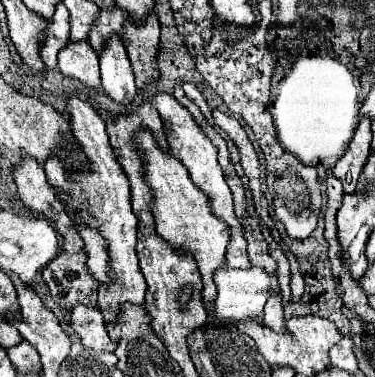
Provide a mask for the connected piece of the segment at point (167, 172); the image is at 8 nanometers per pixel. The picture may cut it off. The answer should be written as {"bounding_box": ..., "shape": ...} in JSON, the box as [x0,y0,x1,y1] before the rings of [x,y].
{"bounding_box":[135,131,229,309],"shape":[[[149,131],[137,133],[135,145],[137,145],[139,153],[143,155],[145,181],[149,183],[149,187],[153,191],[151,211],[157,221],[155,229],[169,245],[173,245],[181,253],[189,253],[195,257],[201,277],[203,277],[203,301],[205,301],[205,307],[211,309],[213,301],[215,301],[213,273],[225,265],[225,249],[229,243],[229,229],[221,219],[213,217],[213,213],[209,209],[209,199],[205,197],[205,193],[201,193],[201,189],[197,189],[193,185],[185,165],[181,165],[181,161],[177,161],[177,157],[163,153],[157,147],[157,143]]]}

